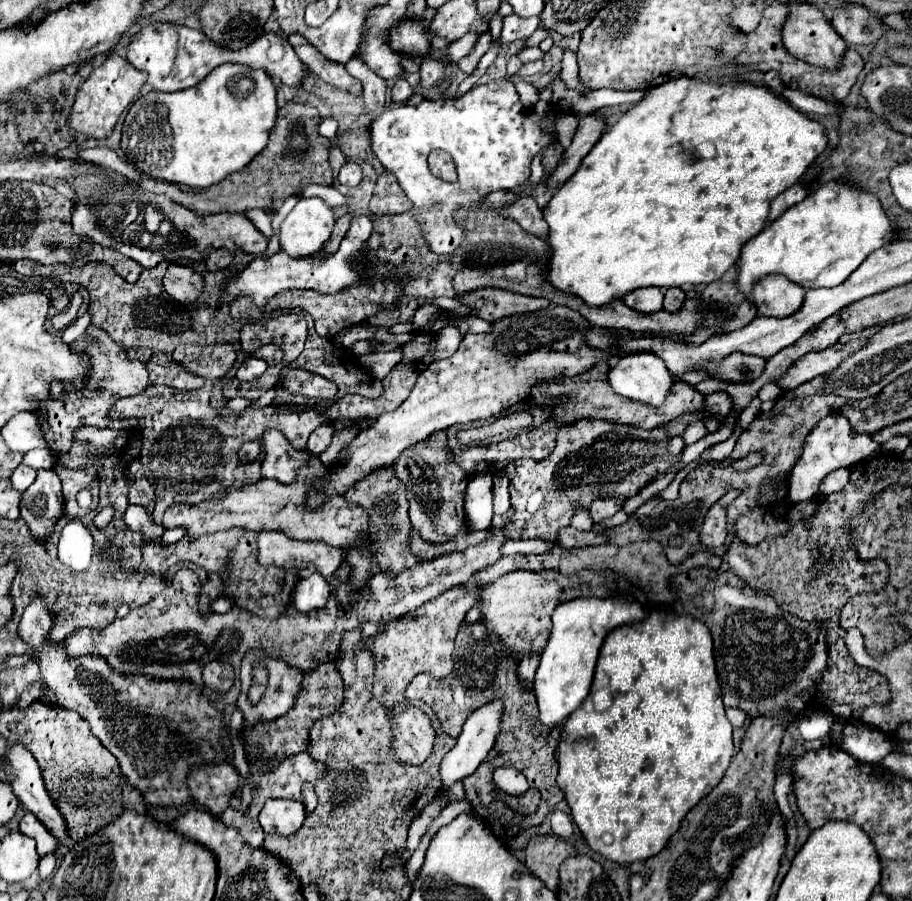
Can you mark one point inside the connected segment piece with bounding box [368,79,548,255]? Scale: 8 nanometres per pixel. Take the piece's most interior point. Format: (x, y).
(488, 131)

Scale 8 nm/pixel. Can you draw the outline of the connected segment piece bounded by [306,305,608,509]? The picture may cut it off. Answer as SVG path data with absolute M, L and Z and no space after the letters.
M556 305L556 307L546 307L546 309L540 309L534 313L522 313L522 315L510 315L510 317L496 319L492 323L492 333L466 335L460 343L460 349L452 355L452 359L434 361L426 367L426 371L418 377L408 399L402 401L398 409L380 415L374 425L362 429L350 441L350 445L340 453L338 461L326 469L324 477L316 477L306 483L306 505L310 509L318 509L322 503L330 501L336 495L344 497L346 491L352 489L358 481L362 481L376 469L392 465L404 449L428 439L436 431L448 429L456 423L488 419L488 417L498 415L500 411L524 401L528 397L528 389L532 385L536 385L540 379L552 379L558 373L572 377L572 375L578 375L578 373L590 369L598 359L608 359L606 353L586 345L582 333L588 327L590 327L590 323L586 323L584 317L580 317L576 311Z

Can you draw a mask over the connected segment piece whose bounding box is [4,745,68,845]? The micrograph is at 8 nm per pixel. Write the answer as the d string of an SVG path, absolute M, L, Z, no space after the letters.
M20 745L12 747L6 751L6 757L4 757L4 771L6 771L6 777L8 781L12 783L12 791L16 793L16 797L20 799L22 805L26 805L26 809L30 813L34 813L50 831L52 835L58 839L60 845L64 845L68 841L68 827L64 823L64 817L60 815L60 809L56 807L56 803L52 801L50 793L46 791L44 787L44 781L42 781L42 773L40 773L40 767L36 765L36 759Z

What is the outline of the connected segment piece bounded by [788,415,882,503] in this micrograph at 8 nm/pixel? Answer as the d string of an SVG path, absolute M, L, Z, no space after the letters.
M826 415L816 429L806 437L804 453L800 455L800 461L794 465L790 479L788 479L788 501L798 503L798 501L810 501L818 495L822 479L832 473L834 469L848 467L850 463L860 463L864 459L872 459L882 451L882 445L872 441L868 435L856 435L850 429L850 423L846 417L840 415Z

